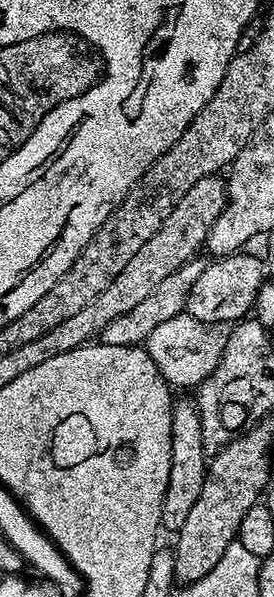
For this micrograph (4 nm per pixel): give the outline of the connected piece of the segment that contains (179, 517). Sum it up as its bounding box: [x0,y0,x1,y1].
[160,397,209,532]

